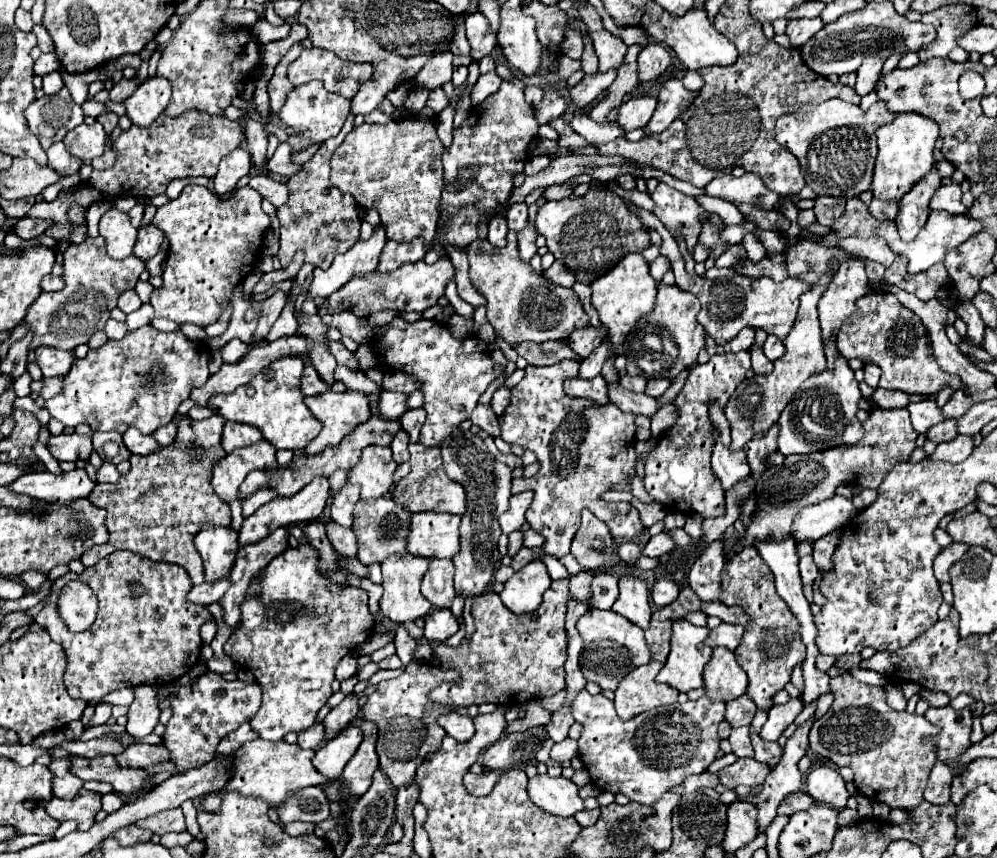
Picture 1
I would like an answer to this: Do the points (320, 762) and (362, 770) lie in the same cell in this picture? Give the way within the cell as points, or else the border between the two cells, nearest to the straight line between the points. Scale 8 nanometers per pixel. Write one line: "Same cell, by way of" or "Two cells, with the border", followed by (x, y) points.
Two cells, with the border (339, 780), (344, 767), (356, 754), (360, 743), (363, 741), (363, 731), (358, 724)

